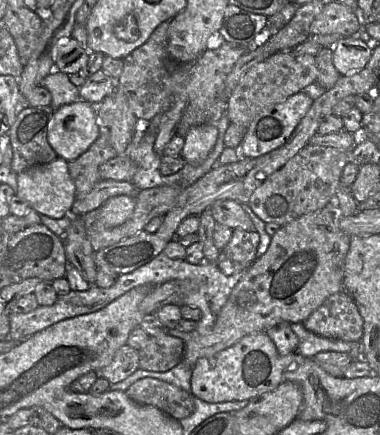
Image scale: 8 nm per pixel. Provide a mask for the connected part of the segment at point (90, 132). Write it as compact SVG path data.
M78 100L54 111L48 126L48 142L59 157L68 162L75 160L98 139L96 106Z

